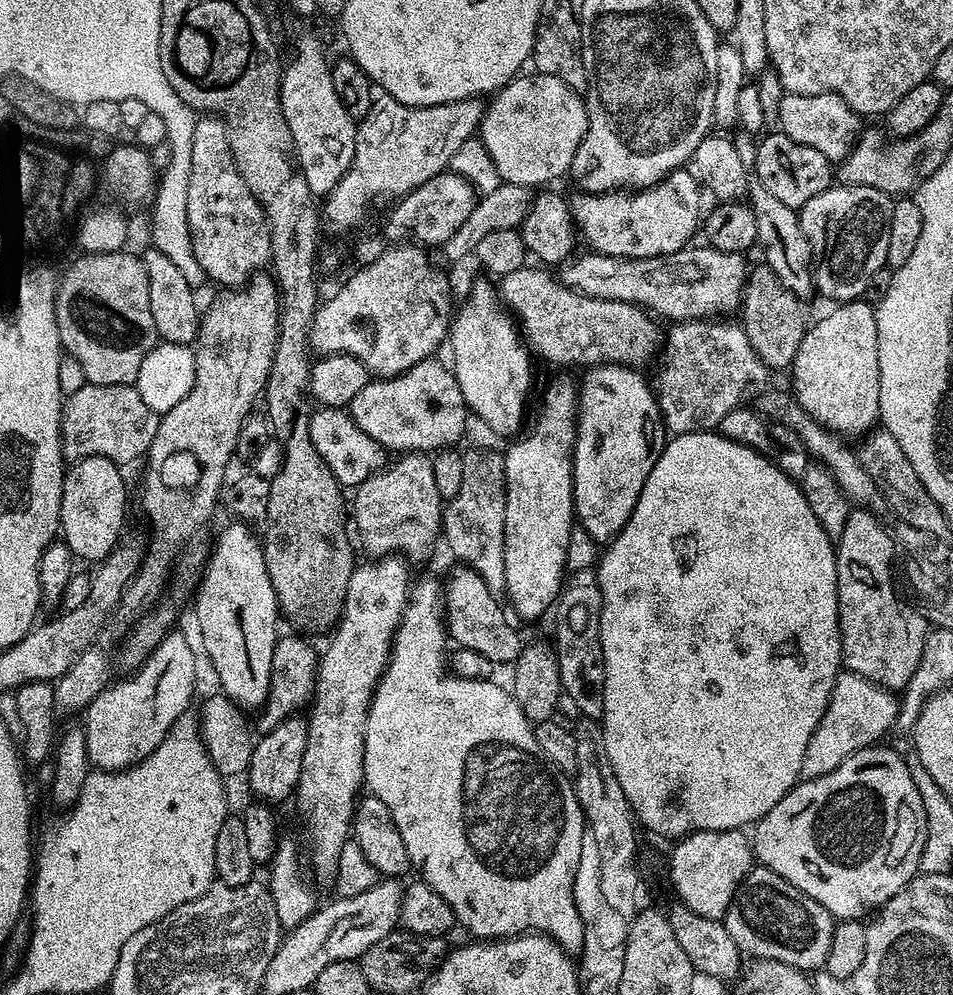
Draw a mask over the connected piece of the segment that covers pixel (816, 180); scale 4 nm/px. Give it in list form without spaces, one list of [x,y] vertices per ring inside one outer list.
[[[772,131],[763,137],[764,141],[761,139],[757,143],[755,179],[783,205],[799,210],[806,202],[810,202],[810,198],[814,198],[814,194],[822,194],[826,189],[832,187],[834,164],[813,146],[794,142],[793,138],[782,131]]]

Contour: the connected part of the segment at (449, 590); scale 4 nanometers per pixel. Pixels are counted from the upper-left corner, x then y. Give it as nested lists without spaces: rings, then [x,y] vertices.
[[[456,566],[448,577],[443,577],[442,595],[446,613],[446,632],[451,643],[453,640],[453,645],[477,651],[478,654],[492,660],[496,666],[515,665],[525,641],[520,640],[519,634],[508,625],[508,620],[496,601],[499,600],[497,595],[488,589],[482,578],[478,578],[473,568]]]

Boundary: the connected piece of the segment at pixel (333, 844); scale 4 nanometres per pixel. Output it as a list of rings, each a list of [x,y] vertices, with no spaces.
[[[390,555],[372,558],[367,562],[369,564],[357,563],[352,569],[340,618],[331,633],[332,641],[329,642],[328,649],[321,651],[318,656],[316,691],[310,704],[312,716],[307,717],[306,754],[302,754],[302,774],[294,789],[294,801],[296,800],[297,806],[300,807],[300,816],[304,819],[305,830],[308,831],[306,852],[310,857],[311,875],[317,881],[320,879],[328,885],[336,879],[338,854],[342,854],[342,846],[349,844],[352,836],[352,817],[356,815],[358,797],[365,787],[364,735],[368,708],[372,705],[372,695],[376,693],[376,683],[388,667],[392,642],[396,639],[396,629],[400,627],[400,620],[404,617],[404,608],[408,605],[410,595],[407,568],[409,565],[403,559]]]

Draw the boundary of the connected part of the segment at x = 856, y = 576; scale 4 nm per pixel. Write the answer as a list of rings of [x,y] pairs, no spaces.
[[[852,510],[848,524],[836,548],[836,593],[838,594],[838,622],[840,623],[840,654],[847,671],[866,678],[879,688],[903,690],[906,688],[918,662],[922,657],[923,643],[926,642],[930,625],[919,607],[911,608],[906,601],[900,600],[892,585],[892,548],[893,537],[876,521],[875,515],[864,510]]]

